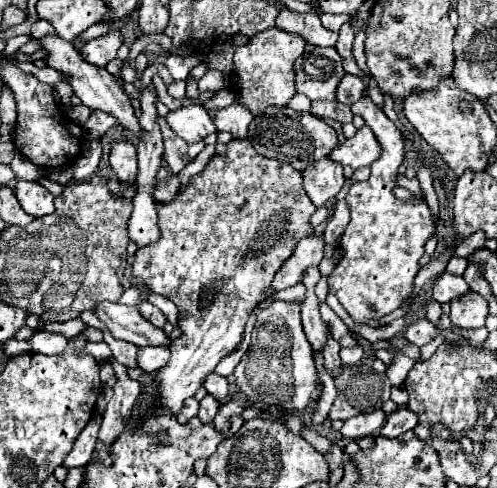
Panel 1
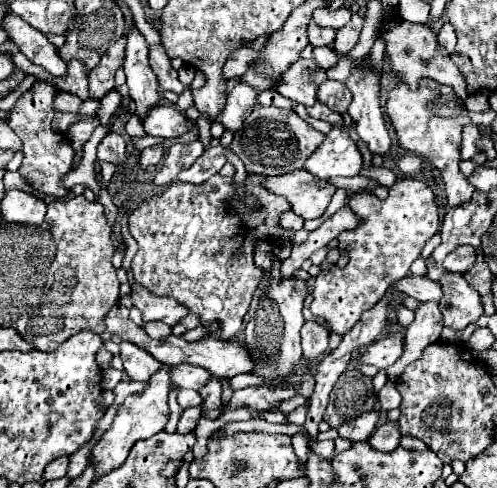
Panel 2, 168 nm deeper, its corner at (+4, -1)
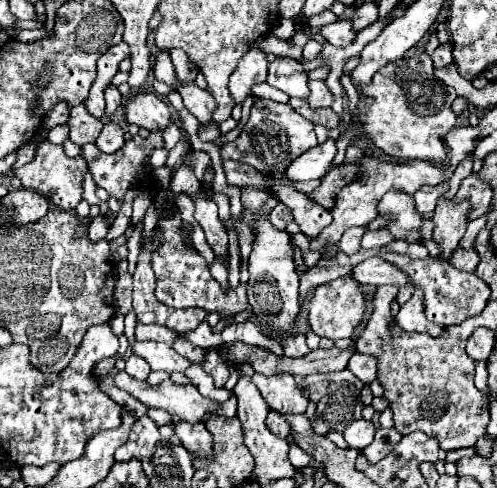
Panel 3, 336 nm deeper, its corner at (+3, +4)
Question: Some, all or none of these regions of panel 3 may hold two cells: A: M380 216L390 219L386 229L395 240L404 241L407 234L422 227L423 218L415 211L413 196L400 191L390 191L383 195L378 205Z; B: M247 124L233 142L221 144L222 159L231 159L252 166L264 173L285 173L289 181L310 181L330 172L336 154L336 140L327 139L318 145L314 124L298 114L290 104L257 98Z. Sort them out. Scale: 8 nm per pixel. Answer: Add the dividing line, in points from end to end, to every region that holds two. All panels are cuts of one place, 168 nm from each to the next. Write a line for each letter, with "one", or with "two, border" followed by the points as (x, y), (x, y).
A: one
B: two, border (317, 145), (315, 144), (301, 153), (284, 172)

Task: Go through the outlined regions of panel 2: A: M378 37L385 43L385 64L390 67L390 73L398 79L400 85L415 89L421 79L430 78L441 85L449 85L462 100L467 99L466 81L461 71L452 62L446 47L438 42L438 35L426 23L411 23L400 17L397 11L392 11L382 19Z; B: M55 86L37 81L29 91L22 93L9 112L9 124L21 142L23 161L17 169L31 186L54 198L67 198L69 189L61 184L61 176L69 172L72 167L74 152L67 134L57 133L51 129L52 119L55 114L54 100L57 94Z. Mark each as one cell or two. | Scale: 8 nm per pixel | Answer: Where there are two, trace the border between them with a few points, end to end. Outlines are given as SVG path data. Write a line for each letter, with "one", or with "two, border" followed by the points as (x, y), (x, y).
A: one
B: one

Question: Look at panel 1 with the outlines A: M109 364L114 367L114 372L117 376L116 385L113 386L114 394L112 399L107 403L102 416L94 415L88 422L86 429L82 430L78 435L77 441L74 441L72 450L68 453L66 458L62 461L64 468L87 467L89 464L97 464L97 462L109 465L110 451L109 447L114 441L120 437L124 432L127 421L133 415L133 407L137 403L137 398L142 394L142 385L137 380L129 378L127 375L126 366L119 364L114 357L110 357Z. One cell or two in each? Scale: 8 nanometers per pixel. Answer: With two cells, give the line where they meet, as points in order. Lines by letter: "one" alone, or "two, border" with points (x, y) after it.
A: two, border (101, 416), (93, 452), (88, 460), (89, 463)

